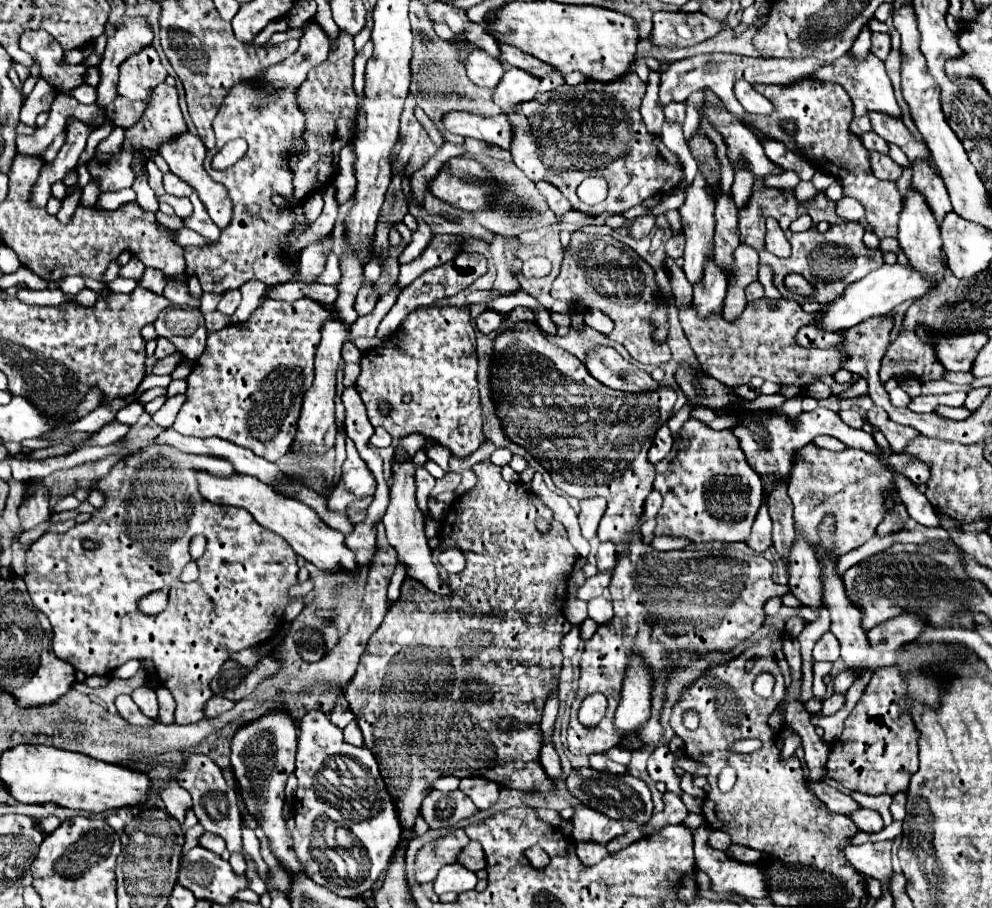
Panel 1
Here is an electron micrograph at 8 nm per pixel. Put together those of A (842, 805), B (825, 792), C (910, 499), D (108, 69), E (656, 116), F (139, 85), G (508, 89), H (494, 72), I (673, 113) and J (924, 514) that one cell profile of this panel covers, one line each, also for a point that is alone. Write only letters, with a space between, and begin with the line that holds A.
A B
C J
D
E
F
G
H
I

